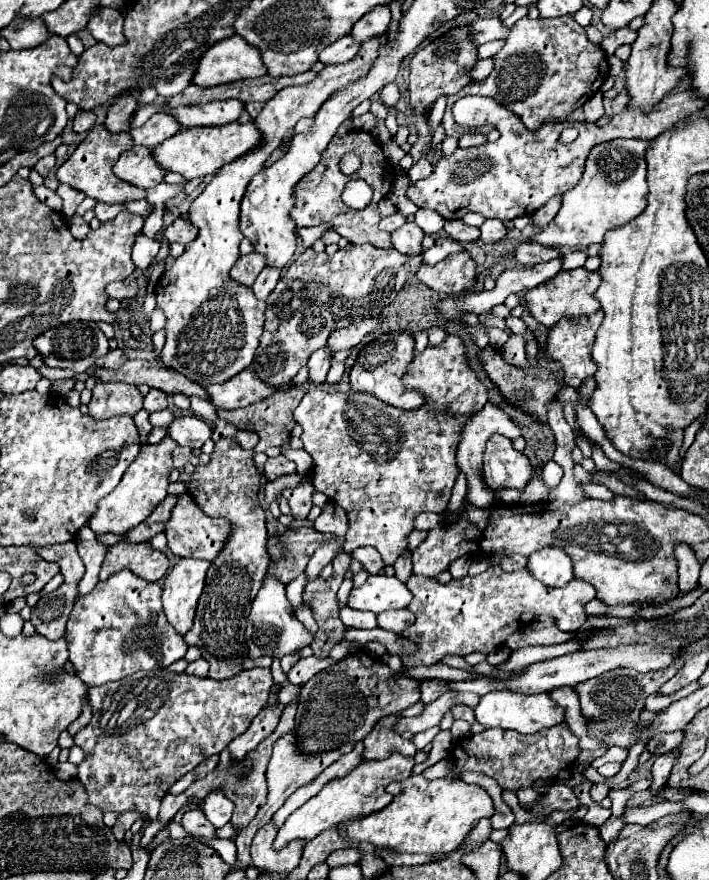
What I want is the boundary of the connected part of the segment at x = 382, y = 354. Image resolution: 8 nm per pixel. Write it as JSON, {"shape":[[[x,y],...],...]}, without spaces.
{"shape":[[[384,333],[374,343],[364,345],[356,357],[356,365],[350,371],[350,387],[354,391],[366,391],[376,395],[388,405],[400,409],[420,409],[426,403],[426,395],[416,389],[408,389],[402,383],[406,367],[414,359],[414,339],[408,333]]]}

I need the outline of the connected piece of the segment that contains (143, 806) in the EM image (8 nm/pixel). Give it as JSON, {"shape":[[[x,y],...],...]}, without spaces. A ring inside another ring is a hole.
{"shape":[[[270,667],[240,671],[224,681],[154,669],[92,687],[92,721],[74,737],[74,745],[88,753],[78,765],[78,779],[90,803],[104,813],[148,813],[149,820],[154,821],[160,801],[172,783],[210,755],[220,753],[250,727],[252,719],[266,705],[272,683]],[[118,703],[138,703],[136,709],[154,709],[154,717],[148,721],[142,721],[138,715],[126,719],[126,707],[118,707]]]}

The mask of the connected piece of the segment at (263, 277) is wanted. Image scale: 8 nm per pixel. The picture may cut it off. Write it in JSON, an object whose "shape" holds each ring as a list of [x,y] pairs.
{"shape":[[[264,267],[264,271],[258,275],[256,283],[252,285],[252,291],[254,291],[254,295],[256,295],[258,299],[262,299],[262,301],[264,301],[264,299],[266,299],[266,297],[272,293],[272,289],[276,287],[276,283],[278,283],[280,275],[282,275],[282,269]]]}

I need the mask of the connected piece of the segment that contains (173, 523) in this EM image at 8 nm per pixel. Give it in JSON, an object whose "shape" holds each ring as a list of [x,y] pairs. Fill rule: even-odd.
{"shape":[[[184,493],[178,497],[178,503],[172,509],[172,517],[166,523],[164,533],[168,539],[168,547],[174,555],[212,561],[220,553],[220,547],[224,545],[224,539],[228,537],[228,531],[230,531],[230,527],[222,519],[208,519],[200,511],[200,507],[196,507],[196,501],[188,493]]]}

